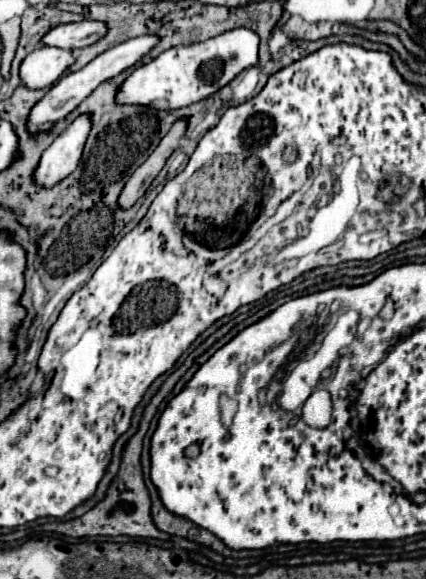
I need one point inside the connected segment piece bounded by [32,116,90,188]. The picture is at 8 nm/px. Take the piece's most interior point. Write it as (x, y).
(59, 160)

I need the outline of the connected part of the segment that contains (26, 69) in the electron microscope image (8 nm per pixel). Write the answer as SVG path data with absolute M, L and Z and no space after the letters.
M38 46L20 64L20 80L28 90L48 88L68 70L74 60L72 50Z

